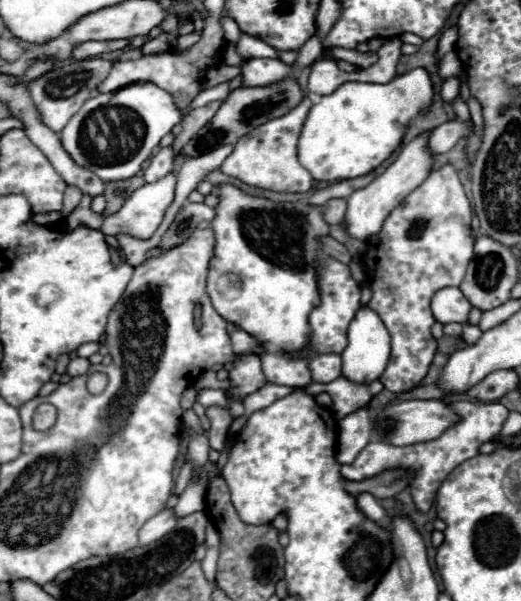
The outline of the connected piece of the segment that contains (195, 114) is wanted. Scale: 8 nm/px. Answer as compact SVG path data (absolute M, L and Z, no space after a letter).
M216 101L216 103L208 103L208 105L204 105L204 107L200 107L200 109L194 109L184 121L182 121L182 133L174 139L174 151L176 151L176 159L174 159L174 163L176 163L176 167L174 167L174 171L178 171L178 167L186 161L184 157L180 157L178 153L180 153L180 149L190 141L190 137L198 131L198 129L202 129L212 117L214 117L214 113L218 111L218 107L222 105L222 101Z

